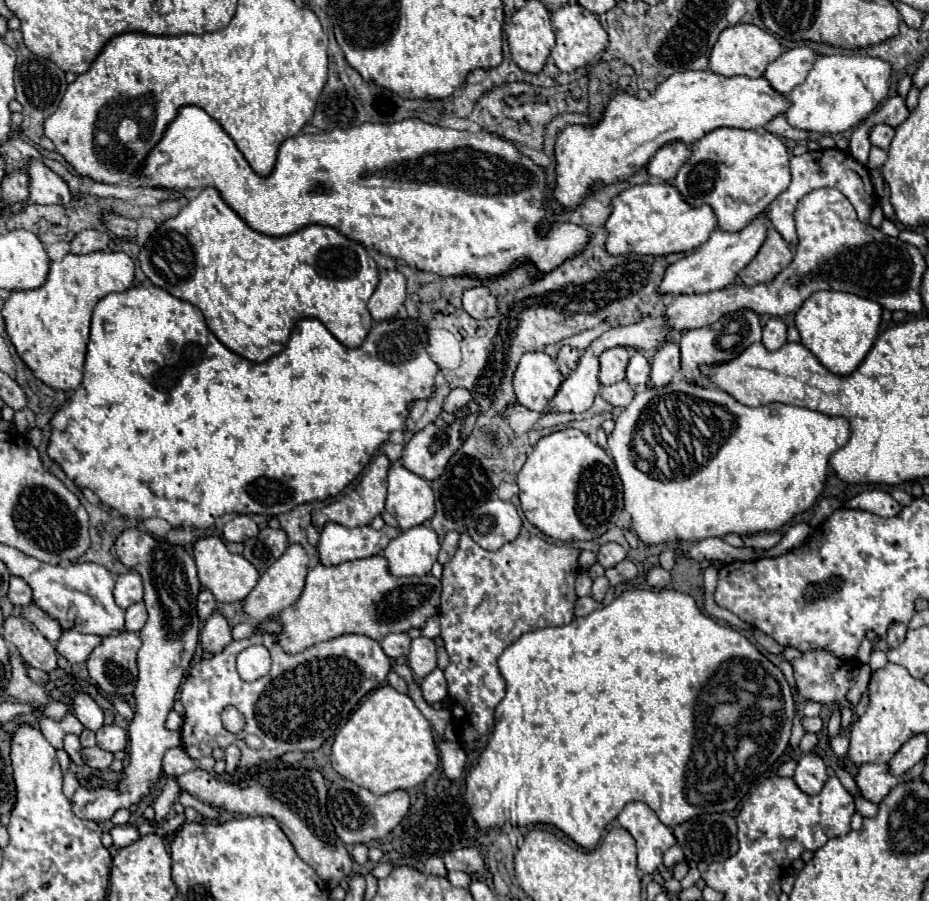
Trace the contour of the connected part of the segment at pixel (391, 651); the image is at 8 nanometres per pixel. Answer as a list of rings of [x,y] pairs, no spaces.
[[[390,633],[380,641],[380,645],[390,659],[398,659],[410,653],[410,641],[412,639],[408,637],[408,633]]]

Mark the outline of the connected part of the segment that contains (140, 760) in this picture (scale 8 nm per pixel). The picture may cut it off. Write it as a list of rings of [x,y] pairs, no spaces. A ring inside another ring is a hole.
[[[140,529],[122,531],[112,553],[120,563],[138,571],[144,581],[144,605],[148,609],[148,621],[140,631],[142,647],[138,651],[138,683],[134,689],[136,715],[130,723],[130,765],[124,769],[126,777],[108,783],[100,789],[78,787],[72,801],[72,811],[80,819],[88,821],[108,821],[118,809],[140,803],[150,795],[154,781],[162,771],[162,757],[166,749],[182,743],[180,731],[168,731],[164,727],[166,715],[174,707],[174,699],[180,681],[190,665],[196,645],[198,645],[198,615],[196,615],[196,595],[200,593],[200,583],[196,577],[196,565],[192,555],[182,545],[172,545],[168,541],[158,541]]]

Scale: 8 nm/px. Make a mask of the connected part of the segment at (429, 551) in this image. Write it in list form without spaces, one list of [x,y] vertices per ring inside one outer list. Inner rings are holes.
[[[418,525],[412,527],[398,537],[394,537],[386,549],[384,557],[388,561],[388,571],[396,577],[412,577],[412,575],[428,575],[432,565],[436,563],[440,551],[440,543],[436,533]]]

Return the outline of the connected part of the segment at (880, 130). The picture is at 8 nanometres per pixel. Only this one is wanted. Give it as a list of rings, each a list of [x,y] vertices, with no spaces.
[[[874,125],[870,131],[870,143],[880,149],[888,149],[892,137],[894,137],[894,129],[888,125]]]

